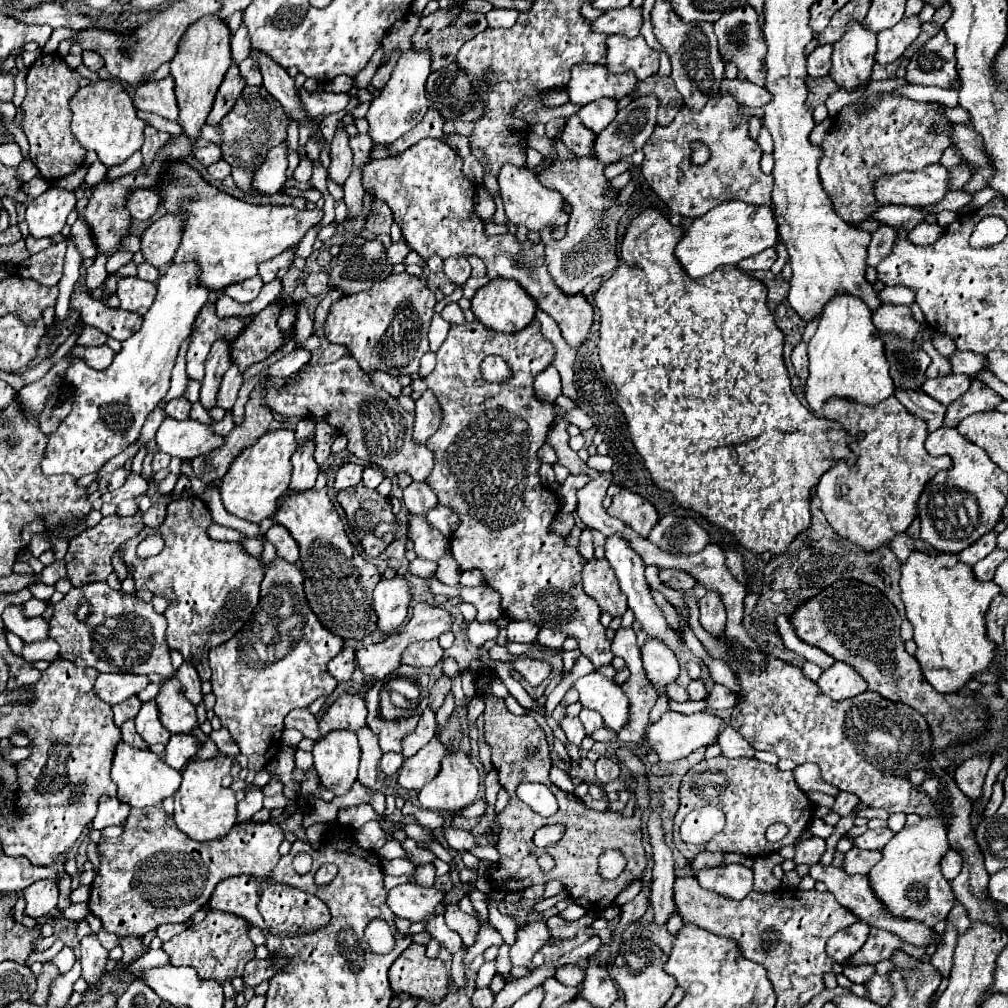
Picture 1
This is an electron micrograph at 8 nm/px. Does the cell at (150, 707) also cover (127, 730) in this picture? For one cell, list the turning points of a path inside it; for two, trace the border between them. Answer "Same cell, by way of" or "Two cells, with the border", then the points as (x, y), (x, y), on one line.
Two cells, with the border (134, 719), (134, 725), (136, 726), (137, 732), (139, 733), (139, 736), (141, 736), (142, 741), (146, 742), (146, 745), (148, 745), (148, 747)

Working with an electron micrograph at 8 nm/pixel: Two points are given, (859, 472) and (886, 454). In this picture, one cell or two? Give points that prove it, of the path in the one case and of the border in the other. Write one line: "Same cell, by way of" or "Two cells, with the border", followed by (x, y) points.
Same cell, by way of (872, 463)

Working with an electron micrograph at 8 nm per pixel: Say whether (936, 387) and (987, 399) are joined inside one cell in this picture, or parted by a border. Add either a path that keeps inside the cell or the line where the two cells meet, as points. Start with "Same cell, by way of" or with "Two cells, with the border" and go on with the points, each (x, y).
Two cells, with the border (947, 407), (949, 404), (956, 402), (969, 390), (973, 378)

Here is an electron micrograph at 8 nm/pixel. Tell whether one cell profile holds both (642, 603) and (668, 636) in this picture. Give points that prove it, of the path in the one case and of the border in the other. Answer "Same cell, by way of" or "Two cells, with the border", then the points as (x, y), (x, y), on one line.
Same cell, by way of (653, 622)

